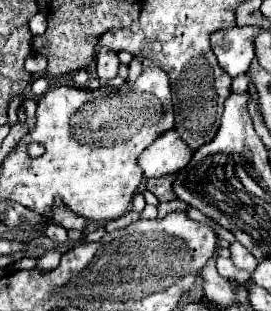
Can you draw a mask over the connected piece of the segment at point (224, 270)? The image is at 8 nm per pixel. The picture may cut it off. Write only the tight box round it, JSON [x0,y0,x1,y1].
[216,255,250,283]

